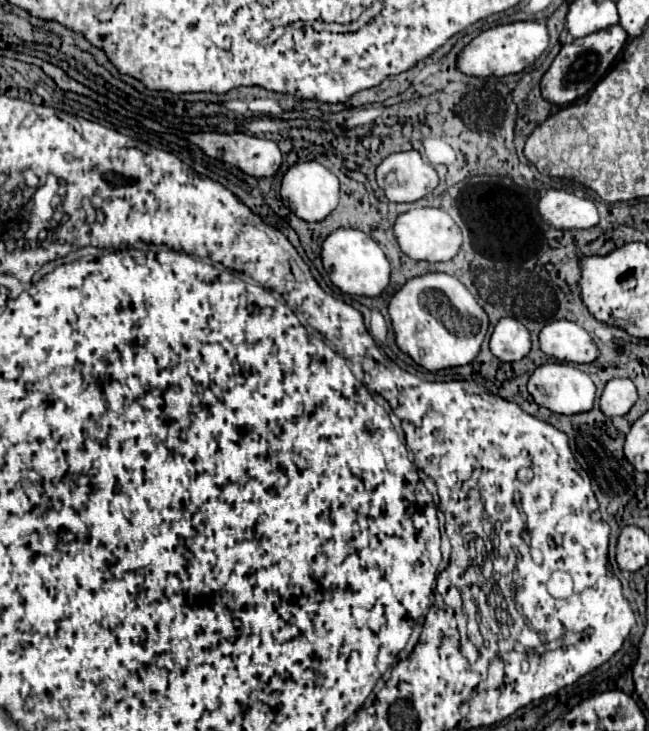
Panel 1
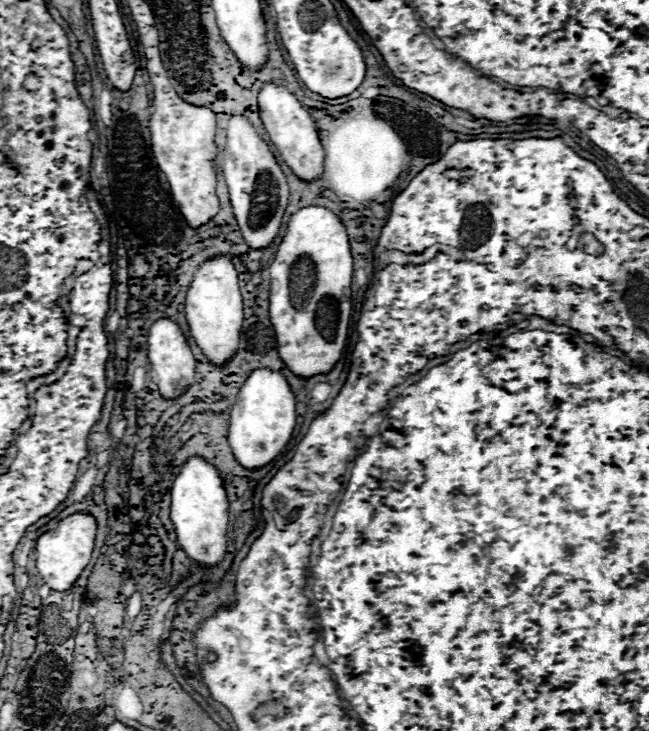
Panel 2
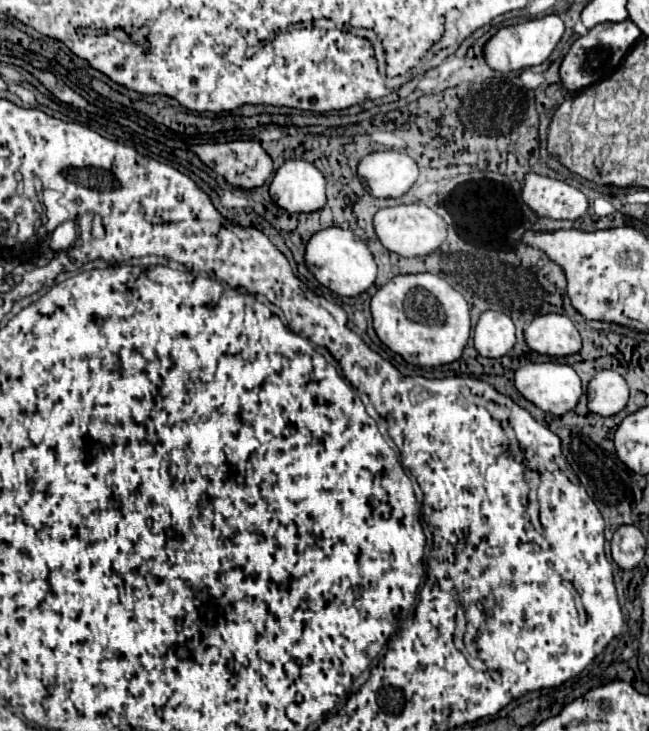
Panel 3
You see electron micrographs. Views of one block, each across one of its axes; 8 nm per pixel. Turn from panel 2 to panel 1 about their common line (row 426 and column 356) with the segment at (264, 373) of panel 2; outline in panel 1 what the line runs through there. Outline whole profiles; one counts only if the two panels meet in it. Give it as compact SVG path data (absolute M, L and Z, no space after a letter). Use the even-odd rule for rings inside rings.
M338 228L326 240L322 248L322 262L330 280L346 294L360 294L360 296L380 296L390 282L390 262L382 248L366 236L362 230L352 228Z

